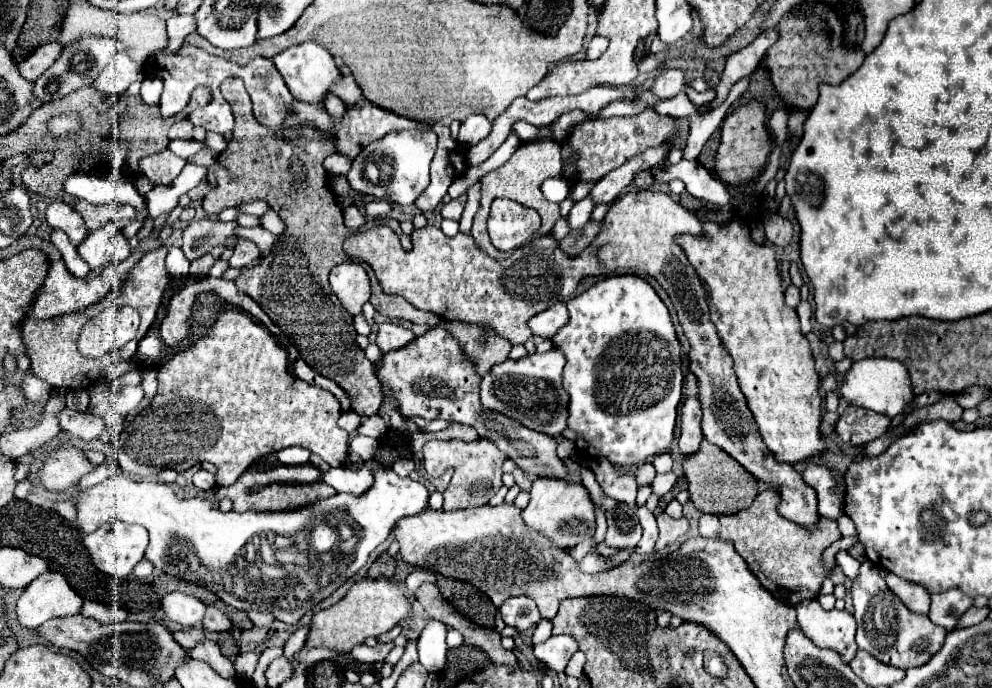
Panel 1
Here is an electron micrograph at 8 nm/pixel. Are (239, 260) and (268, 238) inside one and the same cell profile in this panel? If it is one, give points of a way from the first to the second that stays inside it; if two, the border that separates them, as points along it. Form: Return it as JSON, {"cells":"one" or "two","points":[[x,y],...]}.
{"cells":"two","points":[[236,238],[246,238],[247,240],[252,240],[252,242],[254,242],[258,246],[261,258]]}

